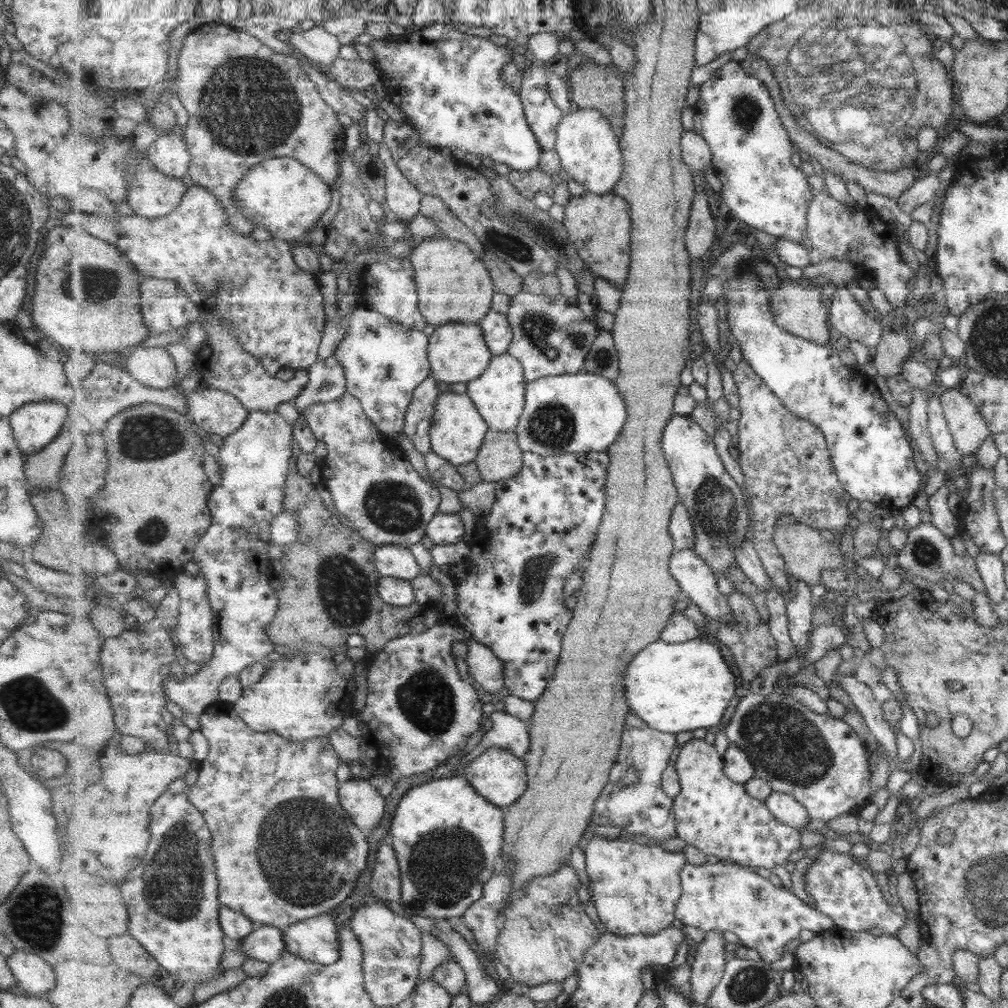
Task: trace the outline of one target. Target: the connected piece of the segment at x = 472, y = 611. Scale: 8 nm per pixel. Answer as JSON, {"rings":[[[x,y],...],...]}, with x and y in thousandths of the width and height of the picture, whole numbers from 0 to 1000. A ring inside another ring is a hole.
{"rings":[[[602,447],[585,449],[555,449],[538,453],[536,450],[522,448],[519,451],[520,461],[515,470],[506,475],[501,475],[493,479],[493,494],[487,510],[472,513],[472,525],[469,536],[465,539],[467,550],[463,559],[464,572],[456,579],[451,580],[454,590],[454,600],[452,603],[453,617],[458,619],[468,631],[477,639],[484,641],[500,657],[500,676],[502,683],[507,689],[511,689],[527,696],[534,695],[542,687],[546,675],[551,671],[556,653],[558,652],[559,634],[564,619],[553,619],[553,609],[555,609],[555,599],[559,601],[559,587],[561,587],[563,574],[573,565],[580,566],[580,563],[585,557],[585,547],[597,521],[599,510],[601,509],[602,487],[605,452]]]}

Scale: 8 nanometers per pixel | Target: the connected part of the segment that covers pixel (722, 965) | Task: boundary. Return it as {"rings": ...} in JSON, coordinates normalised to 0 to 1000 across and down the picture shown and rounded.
{"rings":[[[703,924],[698,934],[691,938],[686,953],[686,984],[689,994],[701,996],[705,984],[715,974],[724,946],[719,943],[718,925]]]}

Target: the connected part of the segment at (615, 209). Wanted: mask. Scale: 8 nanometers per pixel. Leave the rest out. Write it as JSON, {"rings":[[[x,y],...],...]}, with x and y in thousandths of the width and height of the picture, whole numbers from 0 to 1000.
{"rings":[[[583,189],[580,194],[566,195],[560,205],[559,220],[562,222],[567,239],[571,242],[576,257],[594,275],[600,276],[611,284],[619,286],[625,276],[626,265],[626,204],[618,195],[608,190],[601,193]]]}

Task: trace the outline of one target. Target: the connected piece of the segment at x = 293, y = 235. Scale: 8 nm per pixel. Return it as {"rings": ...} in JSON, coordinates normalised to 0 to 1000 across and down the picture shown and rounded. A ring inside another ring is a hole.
{"rings":[[[277,156],[267,158],[250,165],[249,169],[241,176],[234,188],[241,212],[247,215],[254,225],[263,225],[273,236],[278,236],[293,242],[304,241],[305,230],[316,224],[318,214],[328,204],[328,187],[309,166],[303,165],[294,157]]]}

